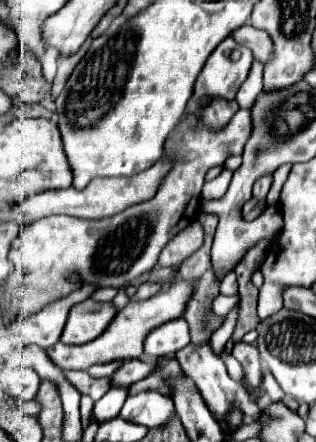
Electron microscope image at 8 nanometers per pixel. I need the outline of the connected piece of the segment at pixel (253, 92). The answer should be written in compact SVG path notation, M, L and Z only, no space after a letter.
M253 61L251 73L247 81L241 85L235 101L239 103L241 109L249 109L257 101L261 91L263 91L263 65L259 65L259 61Z

